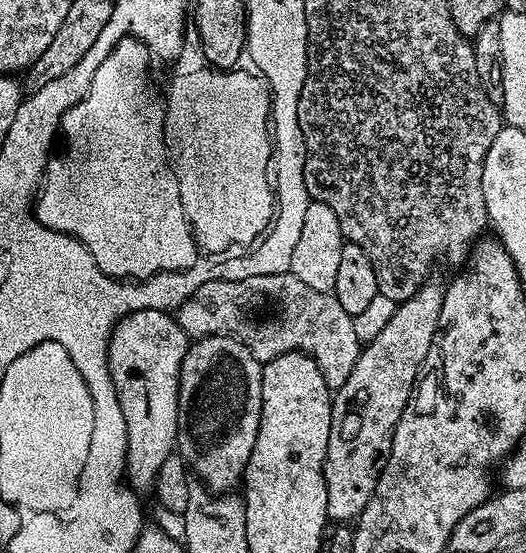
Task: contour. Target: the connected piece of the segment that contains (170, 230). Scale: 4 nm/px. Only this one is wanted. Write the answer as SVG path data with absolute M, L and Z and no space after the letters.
M126 37L113 47L109 53L109 59L97 67L97 75L93 75L93 83L83 100L70 106L67 114L63 116L61 126L61 141L67 144L67 150L60 161L48 160L45 176L41 182L41 188L37 193L37 200L33 205L35 218L47 229L58 233L68 233L70 237L76 237L82 245L93 255L97 267L107 276L116 279L146 279L159 272L179 272L193 268L200 264L201 250L195 240L195 234L191 231L191 224L187 222L185 207L181 203L181 191L176 177L176 170L169 164L167 166L167 153L163 150L163 121L165 125L165 101L151 82L151 57L152 50L145 43L141 43L136 37Z

